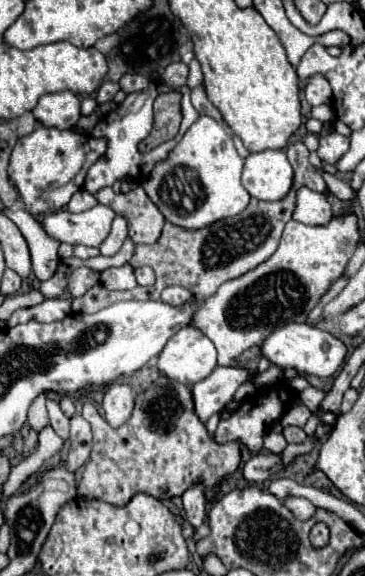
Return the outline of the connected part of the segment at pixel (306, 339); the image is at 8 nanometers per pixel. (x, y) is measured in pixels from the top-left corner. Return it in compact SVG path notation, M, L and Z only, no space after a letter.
M288 323L276 329L262 343L260 349L262 355L268 357L278 367L294 367L302 375L316 375L316 377L332 377L344 365L346 359L346 345L338 337L308 323Z

